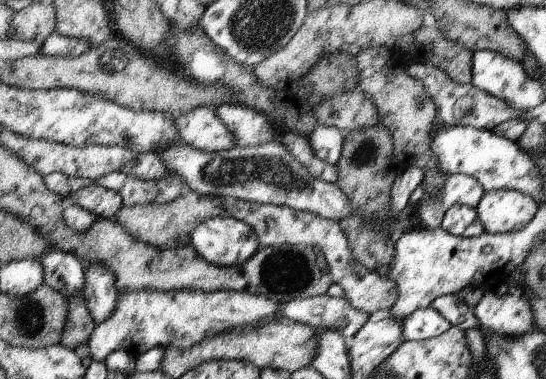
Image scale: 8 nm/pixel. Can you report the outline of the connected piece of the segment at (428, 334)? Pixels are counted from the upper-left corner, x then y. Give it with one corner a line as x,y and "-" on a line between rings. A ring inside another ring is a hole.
421,307
413,311
411,315
407,315
401,321
401,329
403,329
403,339
424,341
438,337
441,333
445,333
447,329
451,329
451,323
435,311
433,307

